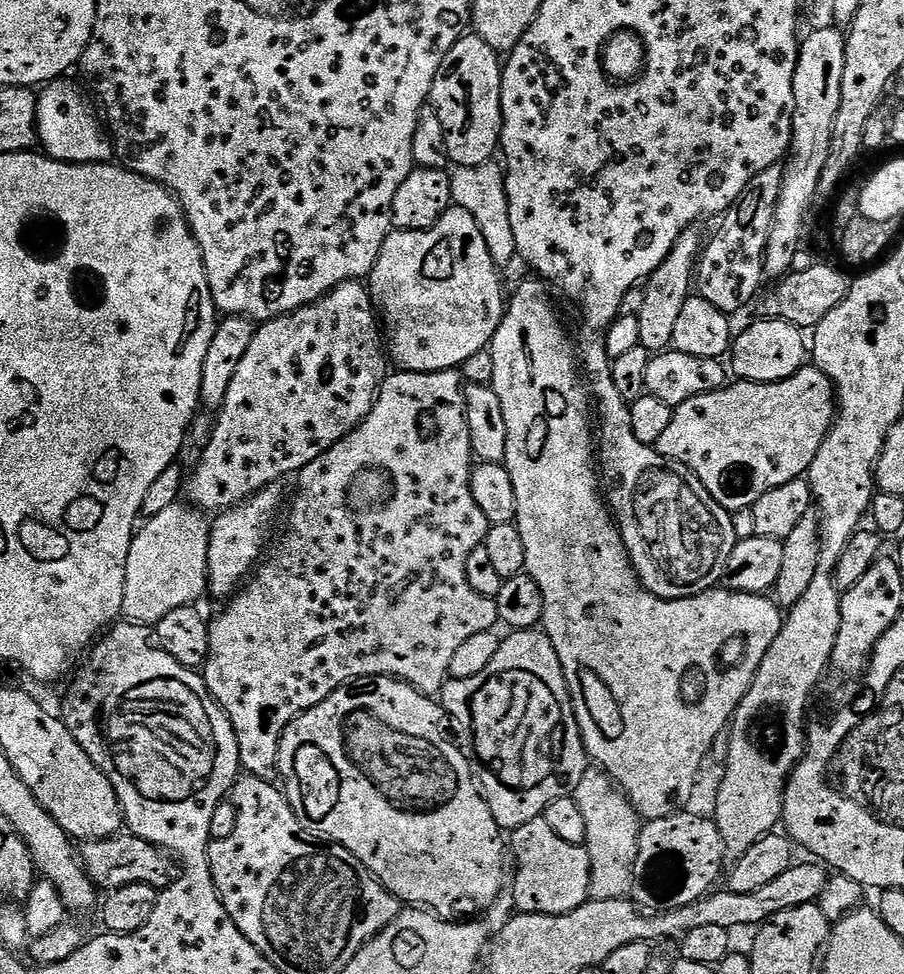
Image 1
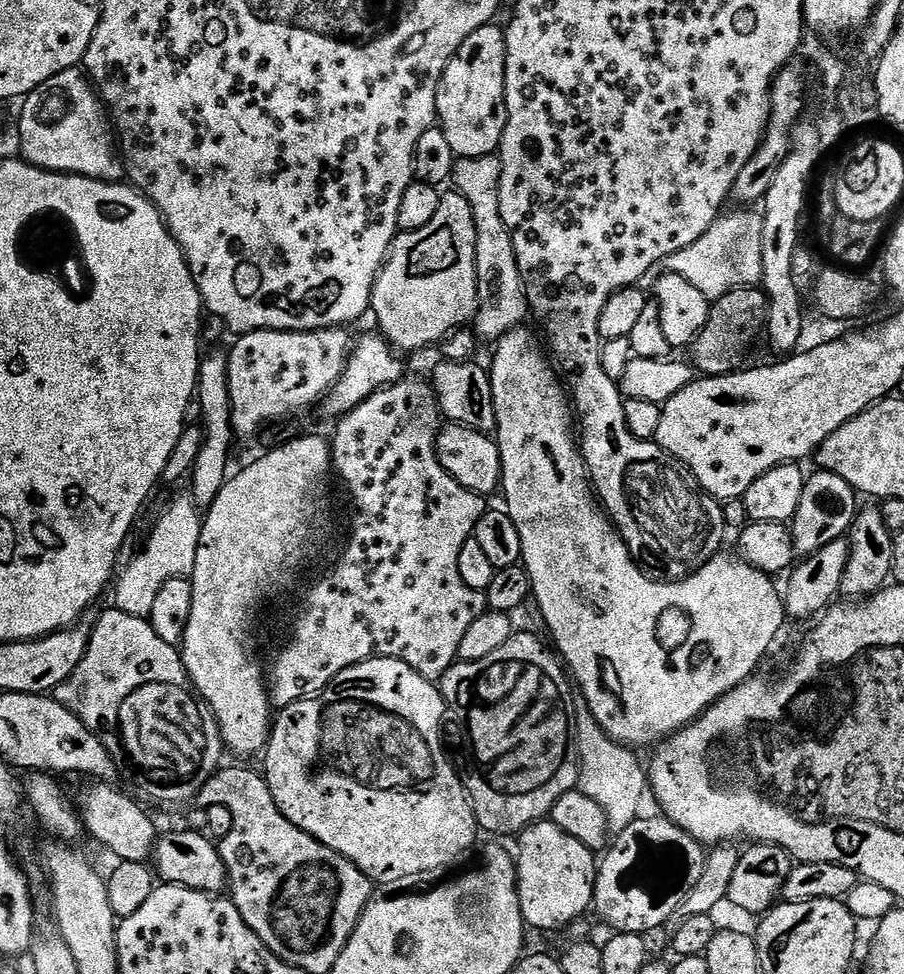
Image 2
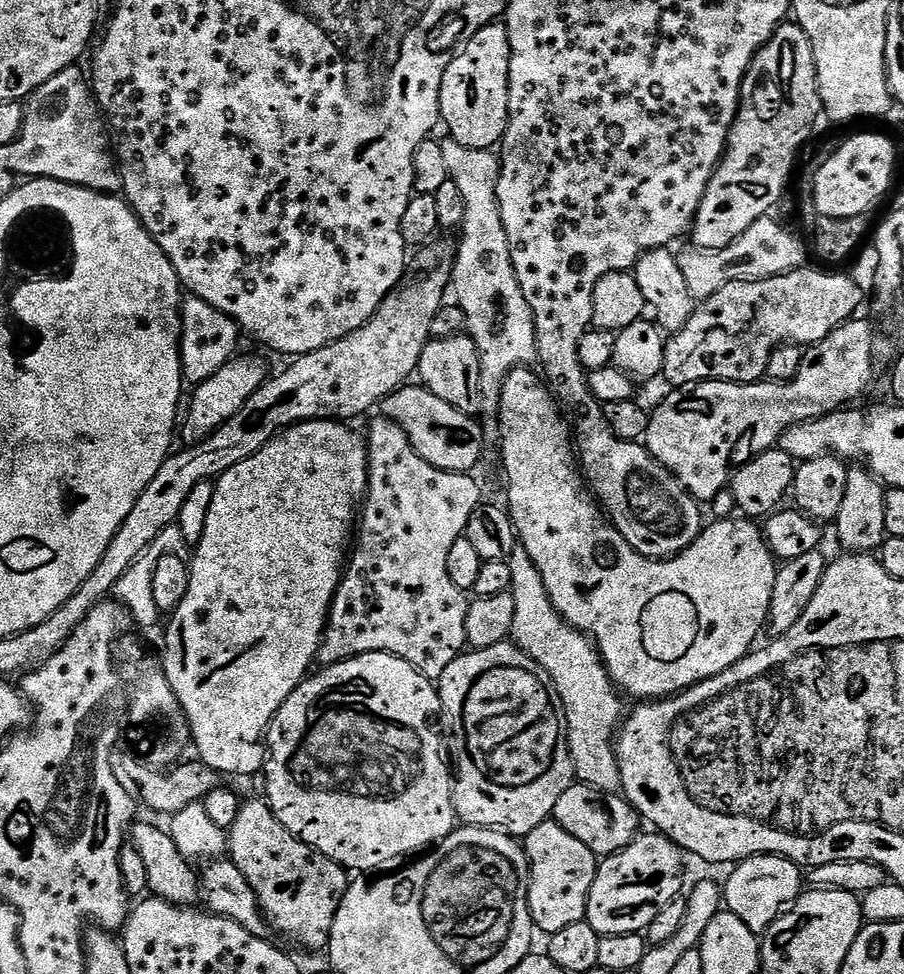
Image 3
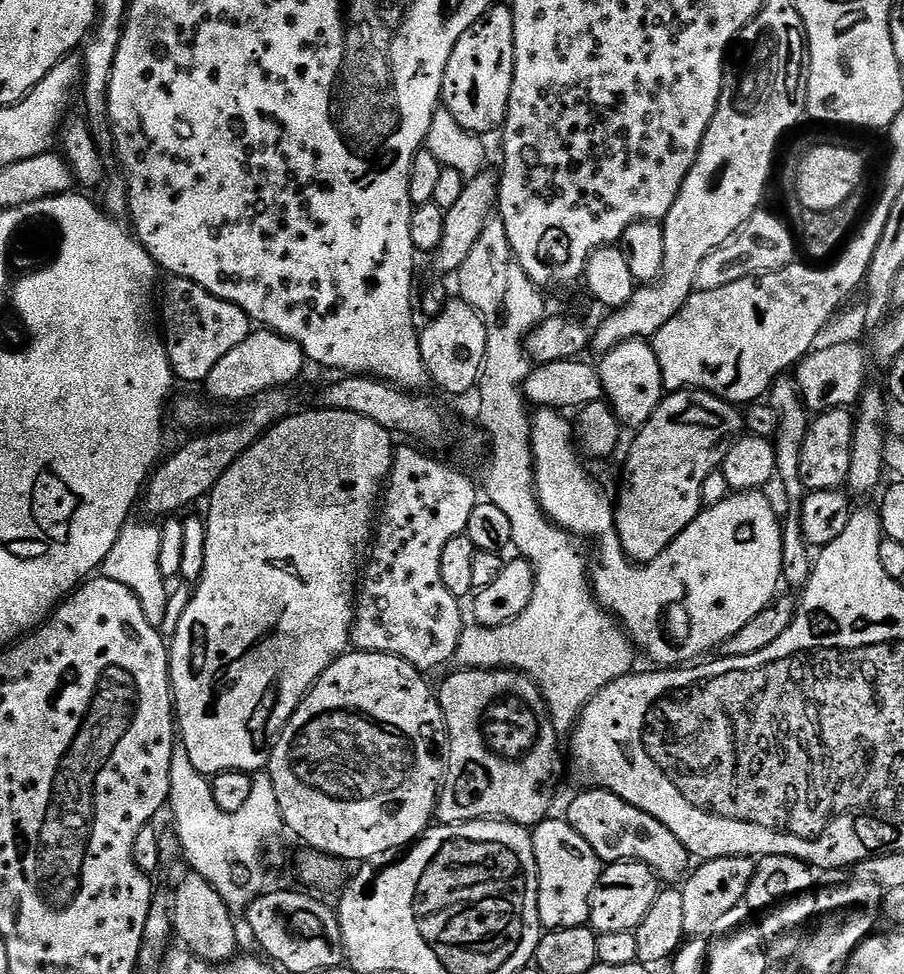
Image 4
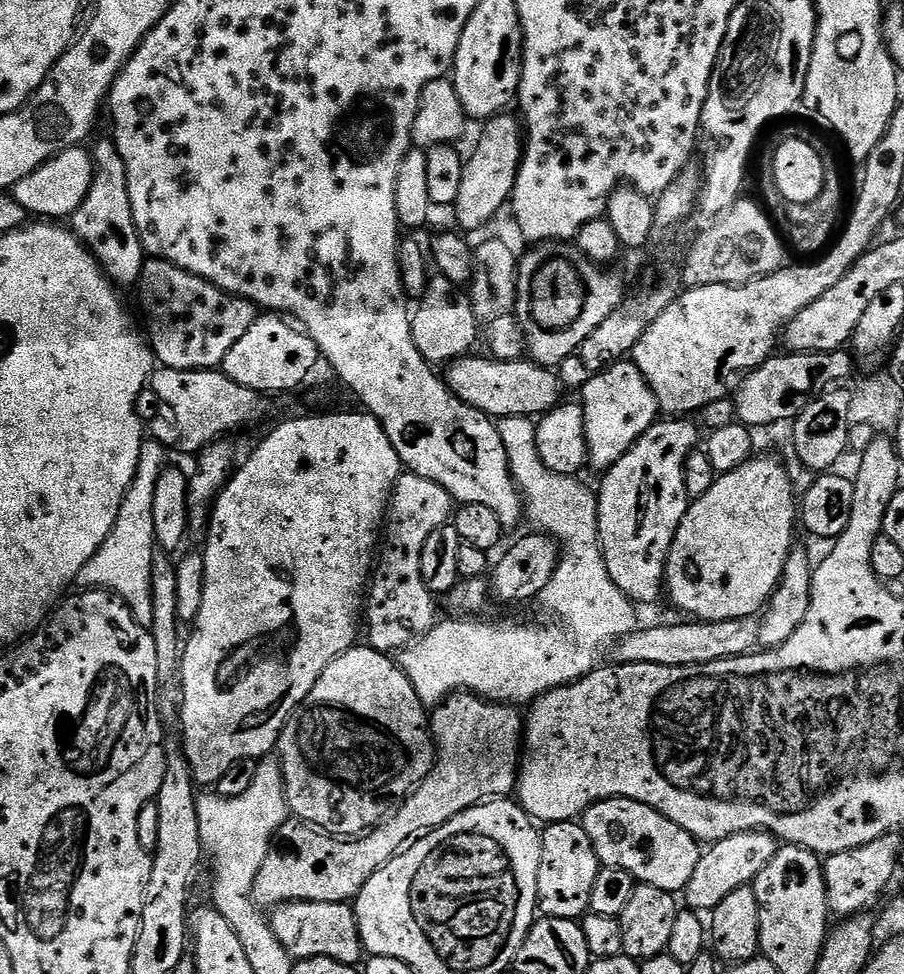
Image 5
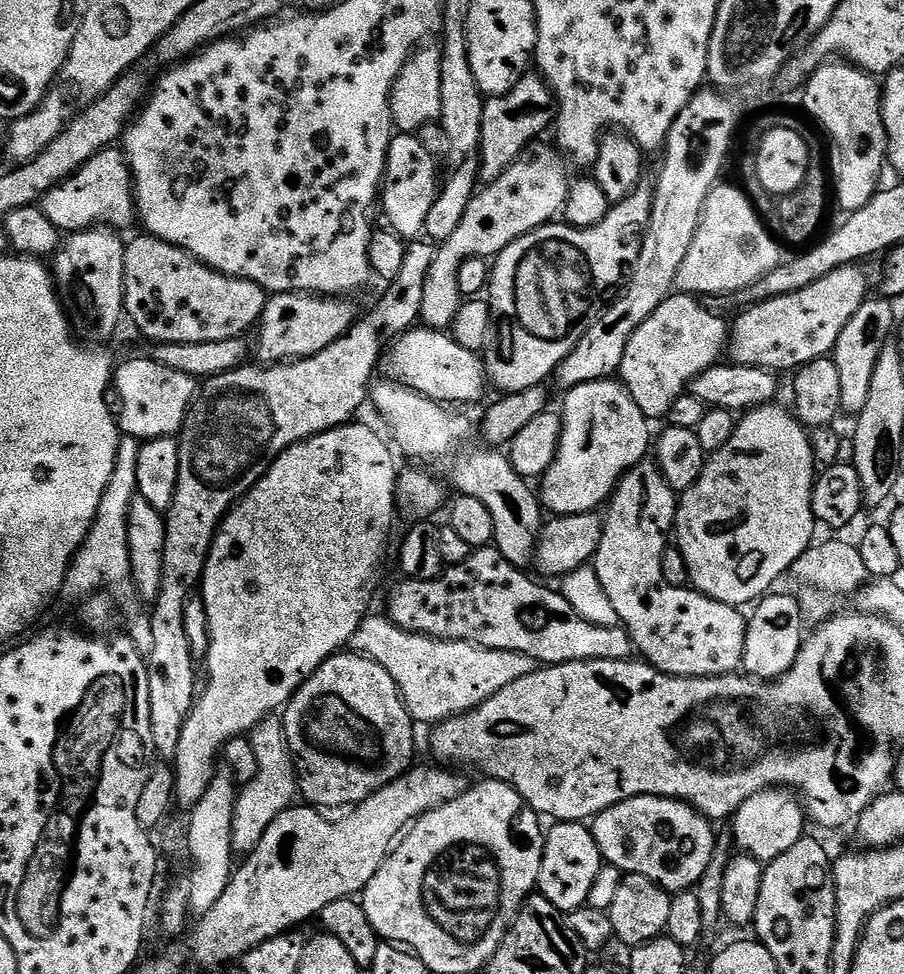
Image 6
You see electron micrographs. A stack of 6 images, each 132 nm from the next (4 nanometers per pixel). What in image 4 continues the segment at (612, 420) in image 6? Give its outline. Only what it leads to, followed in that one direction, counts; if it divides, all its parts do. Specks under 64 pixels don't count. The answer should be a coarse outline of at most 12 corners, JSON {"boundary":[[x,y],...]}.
{"boundary":[[647,339],[599,357],[604,396],[639,429],[666,395]]}

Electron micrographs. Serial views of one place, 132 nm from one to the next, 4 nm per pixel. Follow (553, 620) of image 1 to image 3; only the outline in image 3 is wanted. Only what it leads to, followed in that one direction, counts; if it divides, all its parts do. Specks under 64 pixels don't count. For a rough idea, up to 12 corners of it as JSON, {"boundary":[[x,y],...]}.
{"boundary":[[503,377],[506,511],[621,693],[734,666],[772,610],[759,523],[635,552],[553,393]]}

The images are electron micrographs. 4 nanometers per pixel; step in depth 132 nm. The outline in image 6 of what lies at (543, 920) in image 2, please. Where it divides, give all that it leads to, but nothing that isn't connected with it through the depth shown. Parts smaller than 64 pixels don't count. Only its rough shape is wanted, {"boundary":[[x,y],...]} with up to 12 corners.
{"boundary":[[584,822],[544,838],[538,892],[562,913],[585,907],[602,867]]}

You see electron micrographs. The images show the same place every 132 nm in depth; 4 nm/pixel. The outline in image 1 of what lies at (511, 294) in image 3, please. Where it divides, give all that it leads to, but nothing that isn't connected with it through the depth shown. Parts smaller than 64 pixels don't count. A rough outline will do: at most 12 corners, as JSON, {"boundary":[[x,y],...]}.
{"boundary":[[453,167],[453,205],[498,266],[517,259],[505,169]]}

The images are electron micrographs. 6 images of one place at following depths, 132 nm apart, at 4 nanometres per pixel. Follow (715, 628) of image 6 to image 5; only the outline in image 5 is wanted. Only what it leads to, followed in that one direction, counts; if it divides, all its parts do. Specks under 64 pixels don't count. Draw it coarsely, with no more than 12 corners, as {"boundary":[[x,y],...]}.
{"boundary":[[664,418],[603,473],[598,526],[614,586],[662,596],[702,440]]}

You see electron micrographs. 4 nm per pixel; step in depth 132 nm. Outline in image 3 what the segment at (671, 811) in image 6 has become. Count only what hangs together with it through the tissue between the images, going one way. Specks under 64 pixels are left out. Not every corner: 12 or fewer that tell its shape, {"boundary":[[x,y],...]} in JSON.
{"boundary":[[572,783],[551,819],[598,858],[622,851],[642,817],[620,794]]}

